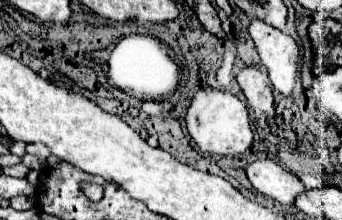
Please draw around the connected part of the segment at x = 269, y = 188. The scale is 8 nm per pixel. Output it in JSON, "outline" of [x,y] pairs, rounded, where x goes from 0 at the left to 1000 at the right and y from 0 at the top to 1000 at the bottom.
{"outline":[[[787,718],[728,745],[716,782],[751,873],[810,909],[816,927],[857,927],[863,900],[898,864],[863,791]]]}

